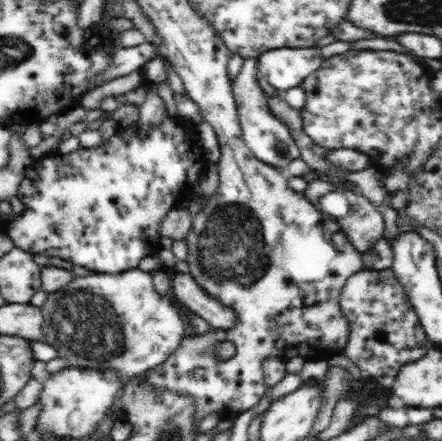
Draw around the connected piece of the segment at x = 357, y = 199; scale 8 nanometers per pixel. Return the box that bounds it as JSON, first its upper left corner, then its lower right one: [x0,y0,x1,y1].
[340,191,384,253]

